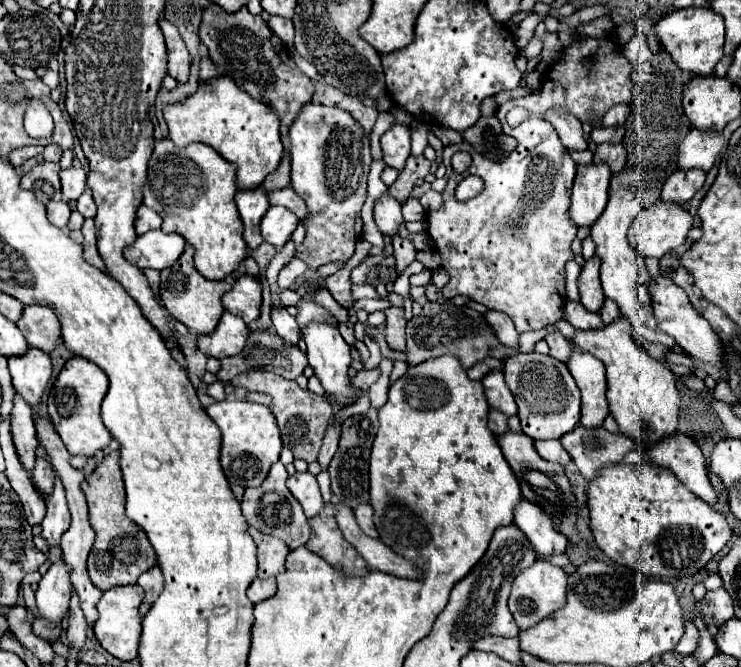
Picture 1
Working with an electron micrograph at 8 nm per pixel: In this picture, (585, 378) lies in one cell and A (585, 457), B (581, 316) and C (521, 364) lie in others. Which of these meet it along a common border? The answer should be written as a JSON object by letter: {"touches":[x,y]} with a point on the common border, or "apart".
{"A":{"touches":[589,428]},"B":"apart","C":{"touches":[579,390]}}

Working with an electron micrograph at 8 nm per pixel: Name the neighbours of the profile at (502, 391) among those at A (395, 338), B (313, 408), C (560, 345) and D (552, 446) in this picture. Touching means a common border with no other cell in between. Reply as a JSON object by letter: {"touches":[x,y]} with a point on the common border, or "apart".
{"A":"apart","B":"apart","C":"apart","D":"apart"}

